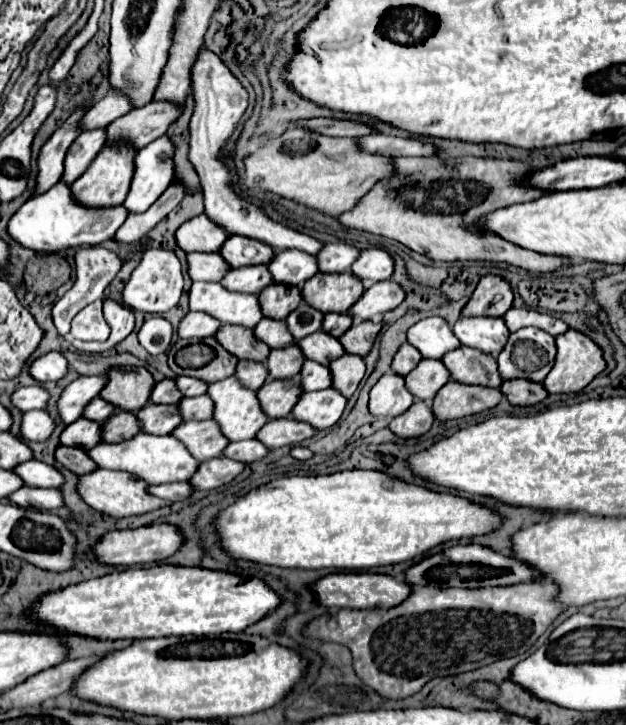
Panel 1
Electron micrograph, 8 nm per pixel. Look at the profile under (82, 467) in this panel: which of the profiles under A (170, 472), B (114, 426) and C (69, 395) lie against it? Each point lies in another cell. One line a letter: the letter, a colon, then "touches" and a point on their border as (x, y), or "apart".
A: touches (91, 458)
B: apart
C: apart

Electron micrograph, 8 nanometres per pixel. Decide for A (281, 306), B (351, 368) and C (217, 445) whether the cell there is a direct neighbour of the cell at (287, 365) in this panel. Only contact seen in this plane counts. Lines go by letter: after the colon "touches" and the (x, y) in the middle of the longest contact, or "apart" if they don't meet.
A: apart
B: apart
C: apart

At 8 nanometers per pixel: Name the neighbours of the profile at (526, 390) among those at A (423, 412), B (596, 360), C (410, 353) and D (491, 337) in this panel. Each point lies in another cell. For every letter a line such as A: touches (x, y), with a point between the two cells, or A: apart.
A: apart
B: touches (545, 389)
C: apart
D: apart

